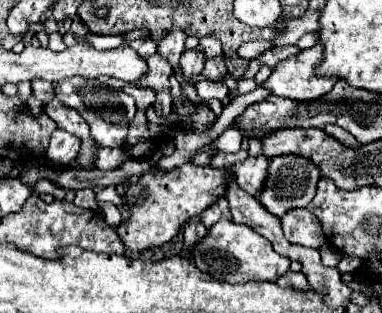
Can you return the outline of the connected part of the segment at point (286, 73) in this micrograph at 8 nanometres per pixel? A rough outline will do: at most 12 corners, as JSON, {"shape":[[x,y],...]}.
{"shape":[[324,47],[302,49],[266,79],[272,95],[312,101],[338,79],[316,75]]}

